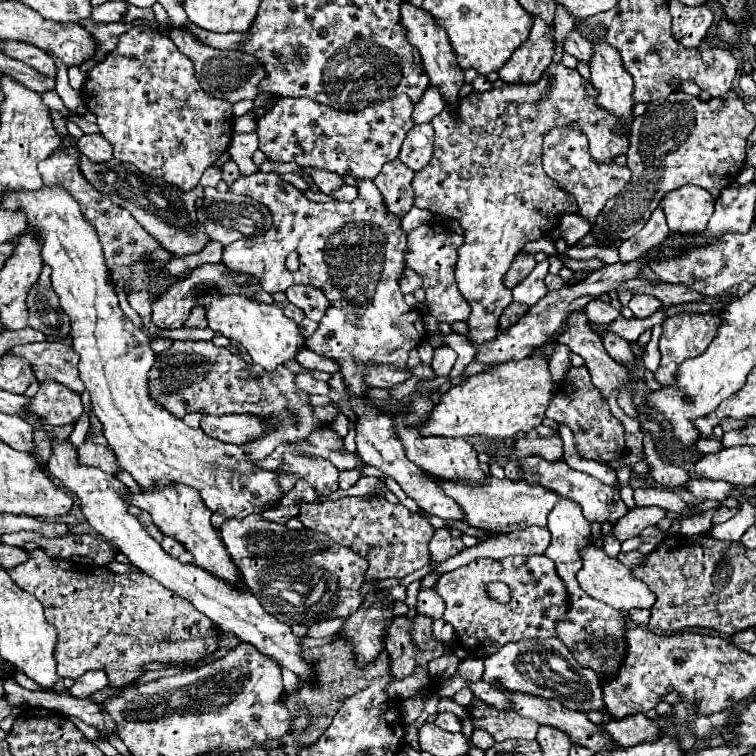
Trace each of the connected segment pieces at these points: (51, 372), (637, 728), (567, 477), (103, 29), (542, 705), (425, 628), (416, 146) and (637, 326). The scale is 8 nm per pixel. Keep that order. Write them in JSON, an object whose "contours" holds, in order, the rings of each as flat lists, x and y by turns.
{"contours":[[[32,342,14,346,8,354,30,362,38,380,56,380,70,390,82,394,84,384,78,376,78,354,62,342]],[[630,714,624,720,610,720,602,724,602,732,620,746,640,744,646,742,646,738,656,738,658,734,652,720,648,720,644,714]],[[524,456,524,458,518,460,518,466,522,468,522,472,520,472,522,478,520,480,524,480,528,484,540,484,544,488,550,488,552,492,558,492,560,496,566,496,566,498,578,502,582,506,584,518,590,520,590,522,600,522,600,524,606,522,606,520,614,522,614,520,622,518,628,512,628,508,622,502,618,490,602,484,600,480,596,480,594,476,590,476,586,472,578,472,578,470,570,468,564,460,548,462,542,456]],[[80,20,78,24,80,24,86,32,90,32,90,36,94,38,94,42,98,44,98,46,96,46,96,54,94,54,94,60,96,60,96,62,100,62,100,60,102,60,100,56,104,56,106,50,112,50,114,44,118,42,118,36,128,30,128,28,122,26,120,22,114,22,114,24,92,24,90,20]],[[492,684,492,686,502,690,502,694,506,694,506,698,510,700,510,708,514,712,532,718,538,724,560,728,570,736,574,744,586,746,594,752,616,746,610,744,610,740,602,740,602,736,598,736,598,724,592,724,584,712,568,710,558,700,546,700,542,696,530,696,524,692,506,692,506,688,502,688,500,684]],[[396,616,390,628,390,638,386,638,386,650,392,660,392,676,404,678,412,674,414,666,424,666,444,654,444,644,432,636,432,618,416,616,410,622,406,616]],[[416,124,406,134,406,140,400,148,398,158,412,170,424,168,432,158,432,140,434,140,432,136,434,136,434,130,430,128,430,124]],[[662,309,646,319,630,318,630,320,626,320,626,318,618,316,618,318,608,326,608,330,616,332,620,338,624,338,624,340,628,340,628,342,634,342,634,340,638,340,638,336,646,329,651,329,656,324,662,324,664,317,665,312]]]}

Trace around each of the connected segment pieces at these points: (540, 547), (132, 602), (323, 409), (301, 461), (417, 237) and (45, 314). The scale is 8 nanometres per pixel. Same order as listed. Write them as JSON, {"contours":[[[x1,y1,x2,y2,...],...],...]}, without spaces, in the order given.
{"contours":[[[526,526,518,528,508,534,498,534,490,540,484,540,472,548,464,548,460,554,438,562,434,568,434,574,446,574,452,572,464,564,470,564,476,558,506,558,512,554,544,554,550,546,550,530,540,526]],[[33,542,26,543,21,546,21,548,26,548,26,550,32,554,32,558,26,560,24,564,12,568,12,570,10,570,10,578,12,578,22,590,30,592,32,596,36,596,36,598,42,602,48,624,52,624,52,626,58,630,58,648,56,648,56,652,54,652,54,658,56,658,56,662,58,662,58,676,76,680,78,676,82,676,82,674,88,672,88,670,106,670,110,684,112,684,112,686,122,686,122,684,128,684,128,682,136,680,136,678,140,676,140,666,146,664,146,662,154,662,154,660,160,660,160,662,196,662,196,660,208,656,210,652,214,652,214,650,218,648,218,640,216,640,214,634,212,634,212,622,206,620,206,616,202,616,202,612,198,612,198,610,194,608,194,604,190,604,188,600,182,600,180,596,174,596,174,592,170,592,168,588,162,588,162,584,158,584,154,578,150,578,146,572,134,568,132,564,128,564,128,566,130,566,130,572,126,572,126,574,116,574,116,572,112,572,110,568,98,566,98,564,80,564,80,562,76,562,76,560,48,558,48,556,40,550,40,546]],[[330,402,330,404,324,404,324,406,312,408,312,412,314,412,314,418,320,420,322,424,332,424,332,420,340,414,340,408,338,408,338,404]],[[286,456,286,468,282,468,282,472,292,472,306,478,320,496,328,496,338,490,338,468,322,458]],[[440,222,422,224,408,234,408,248,404,254,404,262,408,268,412,268,422,278,422,290,426,292,426,304,430,308,430,314,438,322,454,324,454,322,466,320,470,316,470,304,458,292,456,280,454,280,454,270,456,270,456,262,458,262,458,248,462,244,464,244,464,238]],[[44,264,38,282,30,288,28,298,28,326,40,330,48,340,66,340,70,332,68,318,64,316,58,296,50,286,50,268]]]}

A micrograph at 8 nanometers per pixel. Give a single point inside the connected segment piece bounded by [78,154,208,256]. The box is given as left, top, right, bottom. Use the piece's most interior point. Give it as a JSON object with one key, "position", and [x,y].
{"position":[169,214]}

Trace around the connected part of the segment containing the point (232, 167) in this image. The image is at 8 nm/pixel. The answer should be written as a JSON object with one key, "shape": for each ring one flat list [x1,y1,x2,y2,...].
{"shape":[[229,160,222,166,222,180,230,187,238,178,240,172,237,164]]}

